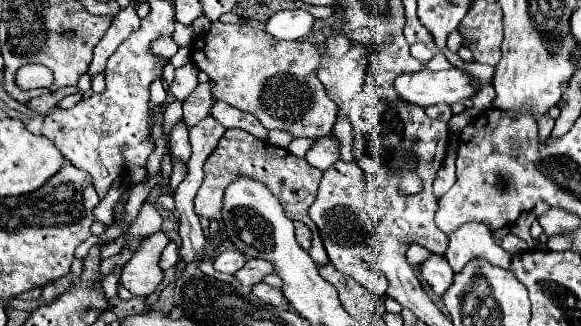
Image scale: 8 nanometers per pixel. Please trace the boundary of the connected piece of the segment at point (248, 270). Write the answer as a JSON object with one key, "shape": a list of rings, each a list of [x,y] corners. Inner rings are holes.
{"shape":[[[248,260],[248,262],[236,272],[236,280],[240,282],[240,286],[252,288],[254,284],[262,282],[268,274],[274,274],[272,262],[268,262],[268,260]]]}

